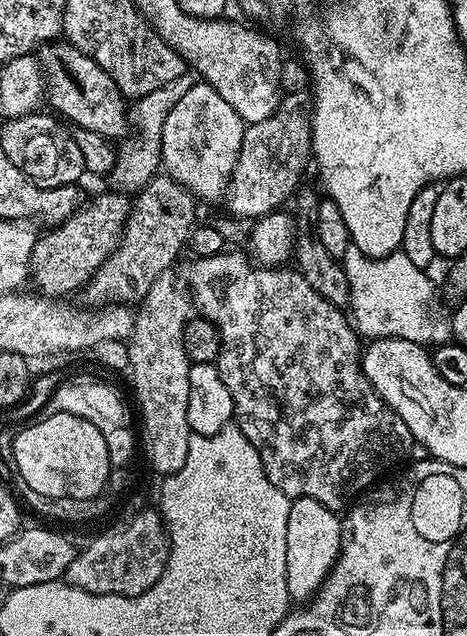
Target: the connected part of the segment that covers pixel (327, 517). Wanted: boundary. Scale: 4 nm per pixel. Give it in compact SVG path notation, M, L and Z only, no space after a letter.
M313 499L291 500L290 517L286 521L286 585L288 594L293 600L311 600L312 596L320 590L325 579L332 572L336 559L340 556L340 528L342 519L335 511Z

